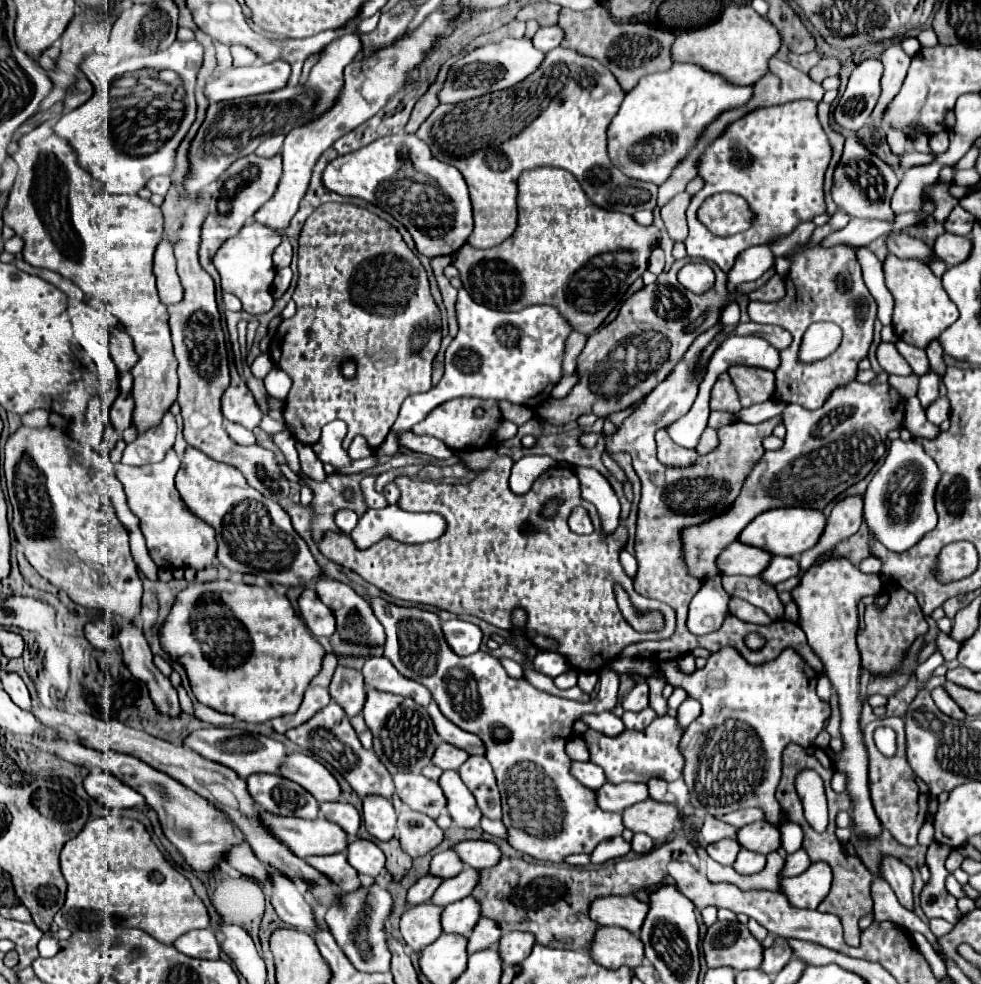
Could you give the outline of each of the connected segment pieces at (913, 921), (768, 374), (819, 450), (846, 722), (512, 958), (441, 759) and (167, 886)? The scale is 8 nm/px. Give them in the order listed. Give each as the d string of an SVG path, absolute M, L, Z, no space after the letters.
M875 877L871 881L871 897L875 901L875 919L877 921L889 919L889 921L895 921L895 923L899 923L901 927L905 927L909 931L921 931L929 939L929 943L933 945L933 949L937 949L937 939L931 935L929 925L925 925L921 919L917 919L913 913L905 911L899 905L893 889L889 887L889 883L885 879Z
M733 365L727 371L739 393L743 407L751 407L755 403L763 403L773 397L775 393L773 371L747 365Z
M857 381L851 387L839 387L821 409L809 411L799 405L787 405L783 411L783 423L787 427L785 445L779 451L767 451L763 455L727 513L683 531L691 575L699 575L699 579L719 575L719 555L759 513L777 507L811 507L823 511L845 489L861 481L885 455L887 433L903 425L903 407L903 397L891 385L863 385Z
M831 557L823 565L811 567L805 575L799 587L791 591L793 601L799 607L799 627L807 635L809 647L815 651L815 655L821 659L825 673L833 685L833 689L839 695L841 705L841 733L845 749L841 753L827 751L833 759L835 767L839 771L845 771L849 777L847 791L853 801L851 817L855 831L859 835L877 837L881 833L881 821L877 819L871 799L869 799L869 783L867 783L867 751L863 745L863 735L859 729L859 713L861 713L861 699L859 699L859 673L861 673L861 657L857 651L855 635L859 629L857 621L857 603L861 597L869 593L881 591L881 579L877 575L861 573L857 567L853 567L847 559L835 559Z
M511 931L505 933L499 941L499 955L505 963L523 963L535 945L535 935L527 931Z
M441 743L435 749L435 753L433 753L433 763L437 767L441 767L443 771L447 771L447 769L459 769L461 763L467 761L467 757L469 755L463 749L457 749L457 747L449 745L449 743Z
M97 817L87 821L83 831L65 843L61 851L61 871L67 881L67 899L61 911L55 915L55 925L65 927L69 931L77 929L99 929L101 925L109 923L115 927L137 927L155 937L165 945L173 945L177 937L191 929L205 929L209 927L209 915L203 901L193 893L193 887L187 877L183 877L157 849L151 841L147 829L127 817Z

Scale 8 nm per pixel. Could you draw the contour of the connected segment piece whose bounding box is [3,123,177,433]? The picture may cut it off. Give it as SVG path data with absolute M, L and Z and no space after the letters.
M49 123L35 127L21 137L19 151L13 153L17 163L17 177L9 191L3 211L3 223L11 227L23 241L23 259L33 267L51 269L71 281L89 297L99 299L119 319L135 343L139 363L133 367L133 423L137 433L161 423L163 415L177 399L177 363L171 347L171 333L167 327L167 307L159 301L153 275L153 253L163 235L163 213L151 201L139 195L109 195L103 185L77 165L77 157L69 143L57 137Z

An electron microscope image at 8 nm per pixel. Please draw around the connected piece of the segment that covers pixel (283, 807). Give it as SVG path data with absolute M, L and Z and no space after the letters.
M255 773L247 779L247 791L261 807L283 817L315 819L319 815L317 799L301 785L281 775Z

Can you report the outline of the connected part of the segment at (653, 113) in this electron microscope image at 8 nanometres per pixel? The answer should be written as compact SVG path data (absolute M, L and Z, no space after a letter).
M673 63L669 71L651 73L627 93L619 115L609 127L609 155L631 179L663 185L673 169L689 155L703 129L721 113L751 101L751 85L733 85L717 73L693 63Z

